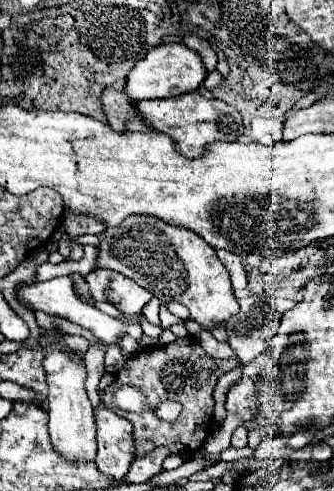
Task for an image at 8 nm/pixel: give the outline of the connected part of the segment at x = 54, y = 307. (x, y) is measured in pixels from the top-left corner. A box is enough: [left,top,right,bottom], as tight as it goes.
[17,274,144,374]

